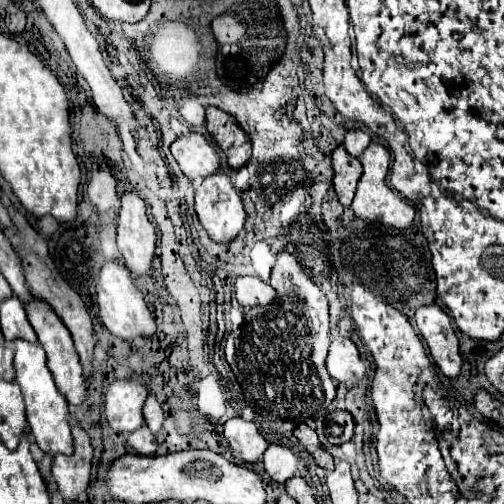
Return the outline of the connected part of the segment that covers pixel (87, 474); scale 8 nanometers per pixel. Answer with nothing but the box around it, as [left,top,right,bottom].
[51,424,93,502]

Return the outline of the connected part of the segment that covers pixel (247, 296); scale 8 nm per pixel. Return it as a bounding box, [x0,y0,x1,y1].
[235,276,275,306]

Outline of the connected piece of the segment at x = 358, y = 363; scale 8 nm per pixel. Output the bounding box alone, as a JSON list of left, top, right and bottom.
[327,338,365,386]

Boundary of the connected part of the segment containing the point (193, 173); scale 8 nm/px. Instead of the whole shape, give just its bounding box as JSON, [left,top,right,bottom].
[171,132,217,180]

